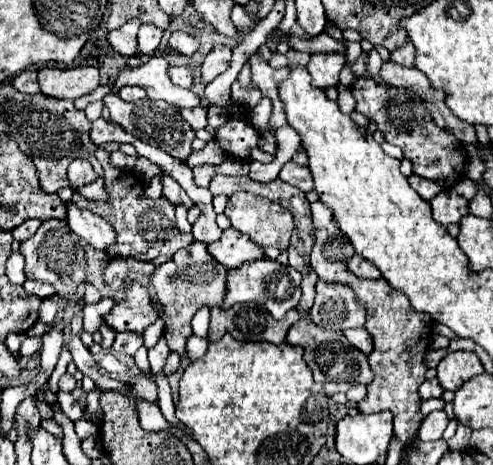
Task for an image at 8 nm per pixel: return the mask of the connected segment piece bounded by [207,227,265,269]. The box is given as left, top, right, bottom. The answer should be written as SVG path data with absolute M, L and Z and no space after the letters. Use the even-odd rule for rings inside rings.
M233 227L225 229L221 239L207 243L207 251L213 255L213 259L217 259L217 263L221 263L227 269L239 267L245 261L265 257L259 245L255 245L247 235L235 231Z

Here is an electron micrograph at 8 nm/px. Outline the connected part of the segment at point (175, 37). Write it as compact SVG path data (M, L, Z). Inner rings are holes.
M173 31L169 37L169 47L175 47L177 51L185 53L185 55L193 55L199 51L201 43L197 35L187 35L183 31Z

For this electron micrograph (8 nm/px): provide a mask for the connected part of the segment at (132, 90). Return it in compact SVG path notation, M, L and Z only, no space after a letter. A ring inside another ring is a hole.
M121 87L119 97L125 99L125 101L137 101L137 99L145 97L145 89L141 89L141 87Z

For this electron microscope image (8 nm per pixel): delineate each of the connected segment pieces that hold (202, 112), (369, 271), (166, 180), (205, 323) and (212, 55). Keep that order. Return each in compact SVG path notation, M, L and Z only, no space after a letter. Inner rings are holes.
M193 107L193 109L177 109L181 117L193 127L193 129L203 129L207 127L207 109L205 107Z
M357 253L349 259L349 269L361 279L379 279L381 277L381 271L377 271L377 267L373 267L373 263L369 263L367 259L361 259Z
M163 177L163 197L167 197L173 205L185 205L187 209L191 209L195 203L189 199L189 195L181 189L179 183L175 183L171 177Z
M202 307L194 315L191 321L191 327L193 334L208 338L208 328L210 321L210 309L208 307Z
M215 45L207 55L201 65L201 83L207 85L211 83L219 73L223 73L229 67L231 61L231 47L227 45Z

